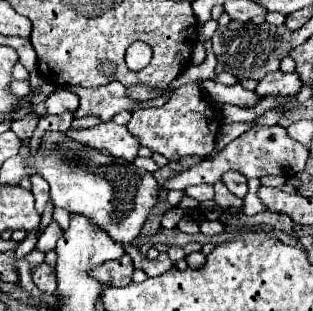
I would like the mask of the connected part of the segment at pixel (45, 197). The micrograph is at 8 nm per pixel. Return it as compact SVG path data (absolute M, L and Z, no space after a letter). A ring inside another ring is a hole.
M31 176L31 184L33 184L31 192L35 196L35 208L39 214L43 214L47 202L49 202L49 184L41 176Z

